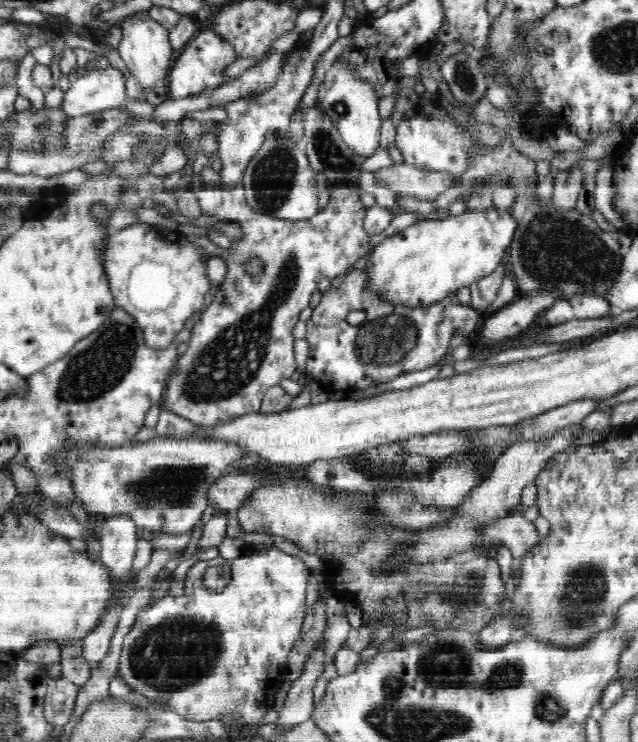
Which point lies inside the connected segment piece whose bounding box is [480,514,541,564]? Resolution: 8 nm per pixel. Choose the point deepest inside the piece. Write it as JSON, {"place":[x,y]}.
{"place":[515,532]}

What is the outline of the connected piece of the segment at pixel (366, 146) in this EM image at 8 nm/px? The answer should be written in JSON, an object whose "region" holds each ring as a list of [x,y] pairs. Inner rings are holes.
{"region":[[[336,60],[336,63],[326,72],[326,80],[318,87],[318,109],[330,119],[340,133],[344,145],[350,151],[366,158],[372,156],[380,149],[380,124],[379,97],[374,87],[356,75],[346,61]]]}

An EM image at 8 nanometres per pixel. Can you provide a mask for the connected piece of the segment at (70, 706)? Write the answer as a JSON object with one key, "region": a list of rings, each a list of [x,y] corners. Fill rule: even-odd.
{"region":[[[62,678],[50,679],[44,699],[44,716],[52,726],[64,726],[72,717],[79,685]]]}

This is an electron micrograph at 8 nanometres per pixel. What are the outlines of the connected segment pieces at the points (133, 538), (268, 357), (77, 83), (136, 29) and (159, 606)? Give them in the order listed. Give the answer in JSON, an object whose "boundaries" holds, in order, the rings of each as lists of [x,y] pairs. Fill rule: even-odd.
{"boundaries":[[[[126,513],[105,519],[102,526],[100,556],[119,580],[128,578],[129,566],[137,551],[137,534],[137,525]]],[[[196,174],[190,190],[198,197],[203,214],[218,216],[220,221],[238,223],[242,238],[232,240],[227,248],[229,255],[226,258],[220,257],[226,262],[226,276],[211,304],[204,307],[195,322],[189,324],[191,336],[188,347],[175,362],[162,408],[195,425],[215,428],[218,424],[226,423],[226,420],[258,413],[266,390],[278,385],[281,378],[292,376],[297,368],[292,329],[299,321],[300,313],[309,306],[310,298],[318,290],[322,278],[333,279],[339,274],[347,274],[349,266],[368,254],[371,236],[363,227],[366,209],[360,201],[360,192],[350,187],[330,187],[329,202],[324,209],[308,220],[294,221],[274,218],[248,206],[241,180],[228,191],[201,181],[202,176]],[[253,258],[262,259],[264,263],[262,272],[256,276],[250,276],[245,271],[245,264]]],[[[118,67],[92,70],[70,83],[59,107],[68,118],[118,109],[126,99],[125,77]]],[[[152,18],[126,20],[122,24],[122,32],[124,32],[124,38],[120,42],[117,53],[120,54],[120,60],[126,63],[135,82],[138,82],[143,89],[143,98],[140,101],[147,101],[155,106],[164,103],[168,100],[170,70],[175,59],[169,42],[169,32]]],[[[273,547],[268,552],[262,554],[252,554],[252,556],[242,556],[236,560],[227,560],[221,555],[212,560],[204,560],[204,562],[196,562],[191,566],[186,574],[186,580],[182,583],[183,594],[178,597],[170,593],[160,599],[151,599],[138,614],[136,614],[135,622],[130,631],[124,637],[124,645],[122,646],[122,654],[120,656],[120,664],[116,671],[116,675],[122,678],[126,685],[130,685],[136,694],[142,697],[148,697],[152,704],[160,703],[162,709],[170,709],[186,720],[192,722],[204,722],[211,720],[221,720],[222,717],[230,717],[232,721],[238,724],[250,725],[253,722],[258,722],[266,712],[272,707],[272,695],[274,690],[281,683],[285,682],[284,674],[286,672],[286,665],[288,656],[294,649],[297,640],[300,638],[302,632],[303,620],[305,619],[306,607],[306,584],[308,578],[311,577],[311,569],[304,564],[304,562],[296,556],[284,554],[280,550]],[[231,562],[231,576],[230,583],[222,590],[222,592],[210,592],[204,587],[204,574],[210,567],[220,566]]]]}

